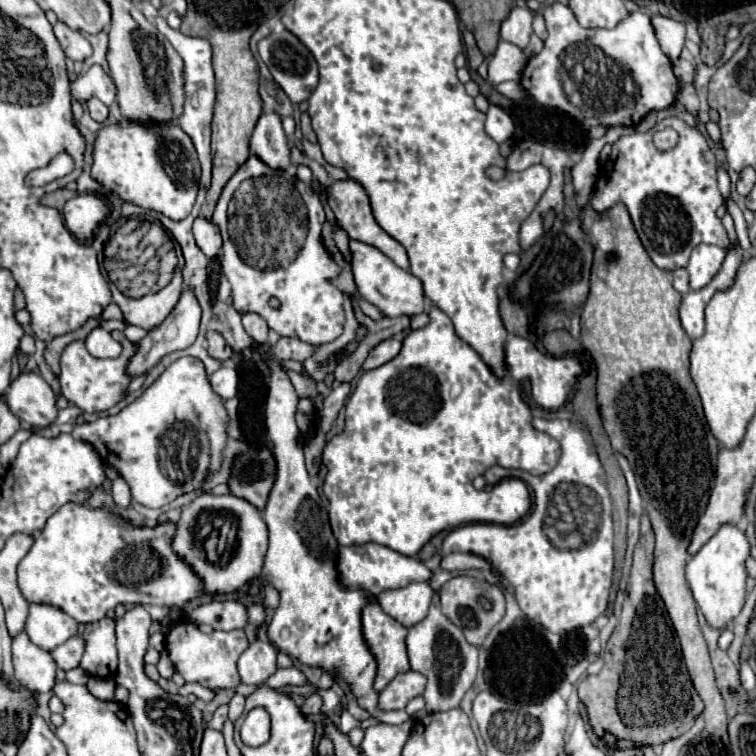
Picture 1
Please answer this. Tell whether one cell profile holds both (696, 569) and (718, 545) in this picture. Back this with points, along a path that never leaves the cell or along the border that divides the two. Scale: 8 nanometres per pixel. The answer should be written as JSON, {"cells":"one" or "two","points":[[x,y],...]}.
{"cells":"one","points":[[709,556]]}

